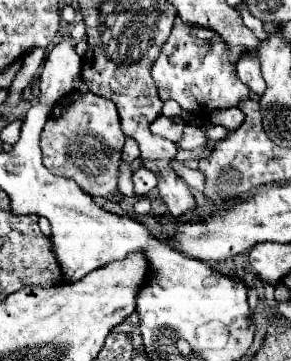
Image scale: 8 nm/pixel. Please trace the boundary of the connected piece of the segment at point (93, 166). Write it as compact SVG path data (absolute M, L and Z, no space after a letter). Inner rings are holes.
M71 91L63 97L49 115L41 133L43 165L61 177L71 177L91 197L105 197L109 201L123 201L117 187L121 151L125 135L121 133L117 109L113 101L105 101L89 91Z

